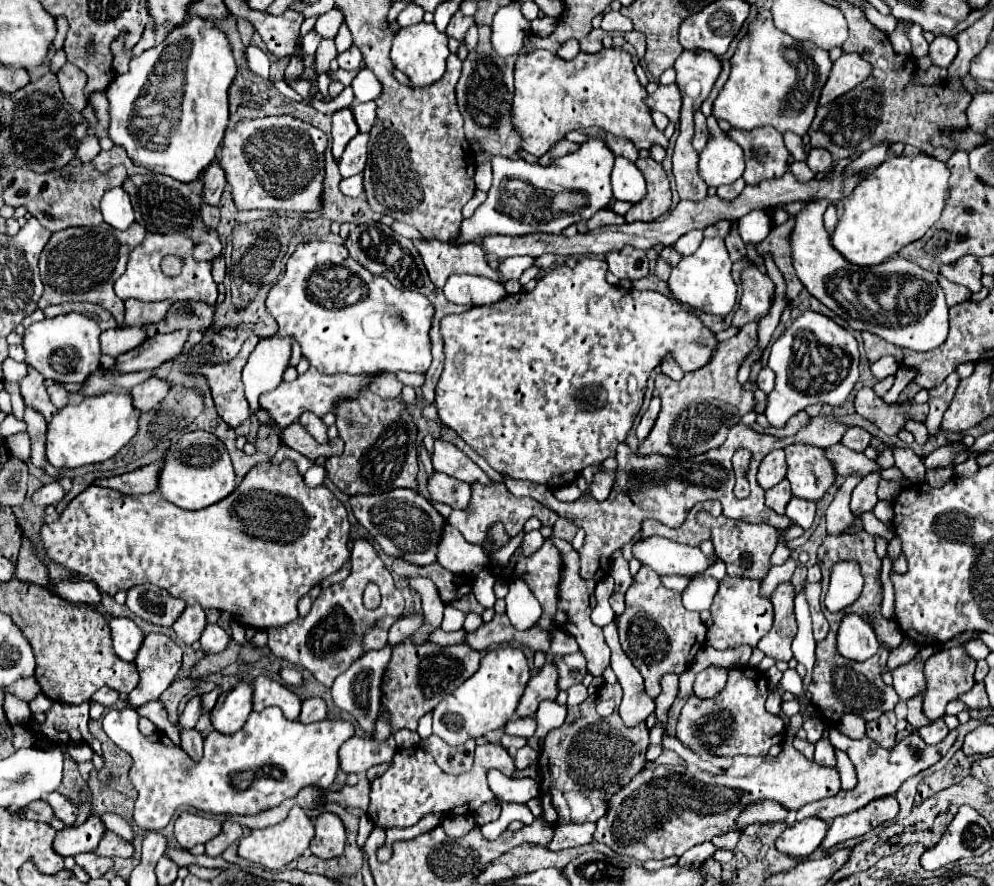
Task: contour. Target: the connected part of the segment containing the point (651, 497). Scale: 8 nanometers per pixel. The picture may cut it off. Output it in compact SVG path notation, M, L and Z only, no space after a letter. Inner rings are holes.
M815 416L809 420L809 424L799 430L795 436L789 438L775 438L775 436L767 436L767 434L757 434L753 432L749 426L733 426L727 434L727 440L715 448L709 450L701 456L695 458L687 458L687 460L677 460L677 458L663 458L663 456L649 456L649 458L641 458L637 454L631 454L627 444L619 444L617 448L617 482L609 494L609 498L605 502L597 502L591 496L583 496L575 502L559 502L551 490L543 484L533 484L533 482L523 482L523 480L513 480L507 478L507 474L503 476L503 484L507 486L507 490L511 494L519 496L529 496L533 500L537 500L539 504L551 508L553 512L557 512L559 516L567 518L569 522L573 522L575 526L585 530L585 544L579 550L579 576L585 580L603 580L609 574L611 568L611 554L617 548L623 548L633 536L637 536L639 526L643 520L647 518L655 518L663 524L667 524L669 528L679 528L685 518L687 512L697 504L697 502L705 502L705 500L719 500L723 504L723 516L733 518L733 520L743 520L743 522L751 522L751 524L771 524L777 530L787 530L791 526L791 520L779 514L771 514L771 510L767 510L767 506L763 504L765 498L765 490L755 482L755 470L759 468L759 462L765 458L767 452L777 450L777 448L785 448L789 444L795 442L807 442L811 446L831 446L841 442L843 434L847 432L849 426L841 424L841 422L831 422L823 416ZM737 448L749 448L751 450L751 466L747 473L747 479L750 483L751 493L745 500L735 498L733 494L733 468L731 468L731 458L735 454Z

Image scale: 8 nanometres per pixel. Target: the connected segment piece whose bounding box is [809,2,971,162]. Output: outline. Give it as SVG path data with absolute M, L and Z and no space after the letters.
M841 2L839 8L849 22L849 38L841 46L843 52L851 52L851 48L861 48L859 50L861 58L867 60L873 70L865 82L853 88L853 92L849 90L843 96L835 98L835 102L817 108L817 116L809 128L811 146L825 148L833 154L833 158L841 160L855 158L883 140L889 142L903 140L906 144L905 155L915 156L921 150L941 162L947 162L953 150L947 150L947 136L941 132L953 128L963 130L963 126L967 126L965 110L971 102L971 94L953 92L947 84L935 84L929 88L915 86L913 84L913 74L917 72L915 58L907 54L895 54L887 34L879 32L859 8L847 2Z

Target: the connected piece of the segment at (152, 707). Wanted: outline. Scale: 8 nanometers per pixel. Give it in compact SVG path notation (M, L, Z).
M159 700L145 702L141 708L137 708L137 714L149 718L149 720L157 726L159 732L163 732L165 736L171 738L171 742L173 742L175 746L181 744L181 740L179 740L179 730L177 730L177 726L173 726L173 724L167 720L167 710L165 710L165 706L163 706Z

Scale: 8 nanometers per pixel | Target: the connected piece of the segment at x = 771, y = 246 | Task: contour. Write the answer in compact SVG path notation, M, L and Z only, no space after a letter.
M791 218L783 226L773 228L769 232L769 236L757 246L757 252L759 252L759 256L765 256L765 254L773 256L773 262L779 268L779 272L783 274L785 284L787 284L787 298L795 298L803 290L803 284L799 282L793 268L791 248L787 237L789 230L791 230Z

